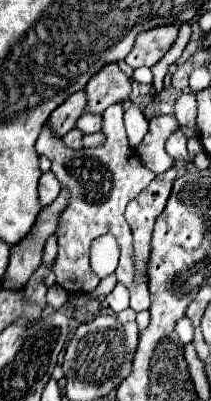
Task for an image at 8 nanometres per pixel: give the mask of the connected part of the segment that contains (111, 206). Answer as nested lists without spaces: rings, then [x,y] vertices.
[[[124,102],[112,104],[104,112],[104,134],[106,134],[104,146],[90,148],[88,152],[76,154],[76,150],[66,146],[62,142],[62,138],[52,132],[52,126],[46,122],[40,132],[40,138],[36,142],[36,150],[38,150],[38,154],[44,154],[52,162],[52,172],[56,174],[60,184],[68,186],[68,190],[70,190],[68,206],[66,206],[64,214],[60,216],[60,224],[56,230],[58,256],[56,256],[56,264],[54,264],[54,274],[58,278],[58,284],[64,286],[68,292],[76,292],[80,288],[84,292],[92,292],[96,288],[96,284],[100,282],[100,278],[90,268],[90,244],[94,238],[110,232],[118,238],[118,244],[120,244],[120,264],[116,268],[116,278],[118,278],[118,282],[126,284],[130,290],[130,308],[140,312],[150,306],[148,288],[146,288],[148,280],[144,276],[144,278],[140,278],[140,282],[136,286],[136,282],[132,278],[132,270],[134,270],[134,266],[132,266],[132,232],[124,218],[124,210],[126,210],[128,202],[134,200],[156,178],[156,174],[152,174],[152,170],[144,168],[138,154],[132,154],[132,146],[128,144],[128,136],[126,136],[124,122],[122,122],[122,112],[124,112]]]

